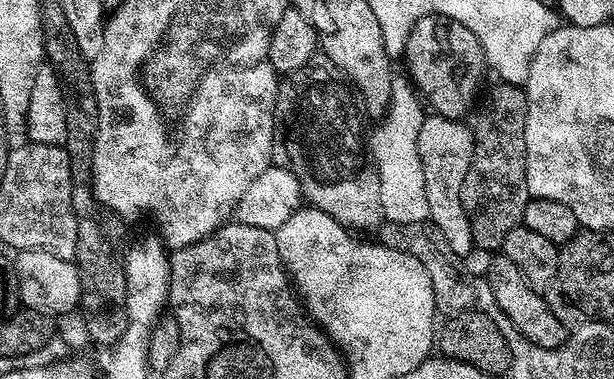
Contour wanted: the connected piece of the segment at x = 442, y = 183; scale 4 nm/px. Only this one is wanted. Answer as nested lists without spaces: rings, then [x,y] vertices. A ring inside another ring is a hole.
[[[432,112],[426,113],[420,125],[418,150],[423,166],[423,184],[426,186],[427,205],[430,209],[428,221],[436,226],[443,240],[447,240],[447,248],[451,248],[451,252],[455,252],[457,258],[468,259],[468,254],[474,253],[475,247],[471,236],[471,220],[461,203],[461,193],[463,180],[467,176],[467,168],[471,168],[472,129],[460,118],[448,118]]]

